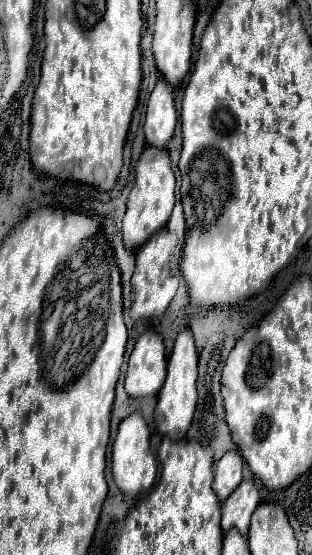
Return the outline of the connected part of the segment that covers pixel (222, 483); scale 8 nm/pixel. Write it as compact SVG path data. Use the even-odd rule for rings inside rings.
M228 451L218 463L214 471L214 491L220 501L226 501L226 497L240 485L242 481L242 465L244 459L238 451Z

